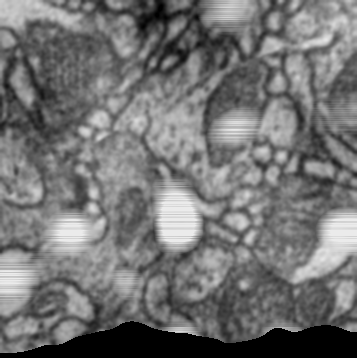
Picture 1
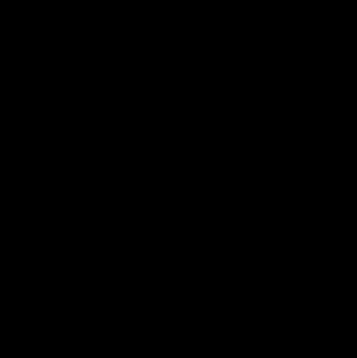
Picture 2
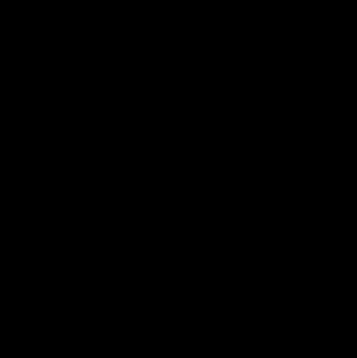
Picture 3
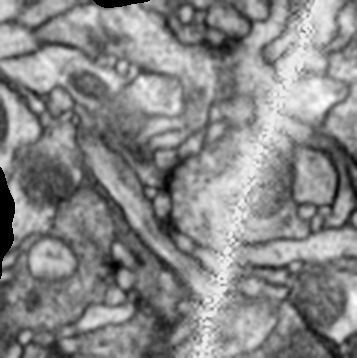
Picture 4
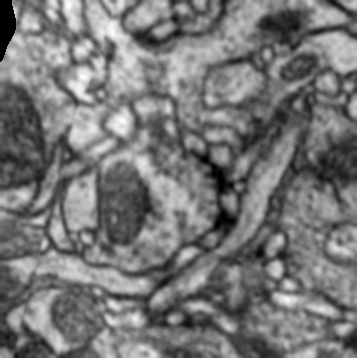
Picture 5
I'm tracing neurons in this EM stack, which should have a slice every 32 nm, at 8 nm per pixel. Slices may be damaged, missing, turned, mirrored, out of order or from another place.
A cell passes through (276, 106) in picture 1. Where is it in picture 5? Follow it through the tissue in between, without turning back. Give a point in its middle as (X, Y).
(80, 202)

